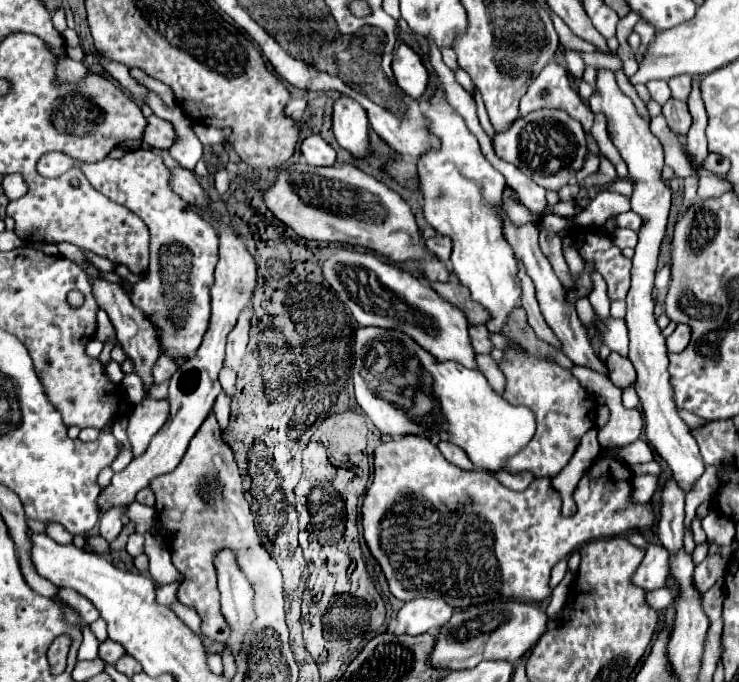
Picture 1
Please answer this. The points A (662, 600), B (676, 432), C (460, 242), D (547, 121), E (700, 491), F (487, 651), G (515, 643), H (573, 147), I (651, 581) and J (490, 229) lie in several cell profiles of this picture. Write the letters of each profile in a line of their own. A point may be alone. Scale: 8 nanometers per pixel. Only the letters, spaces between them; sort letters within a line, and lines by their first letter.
A
B
C J
D H
E
F G
I

